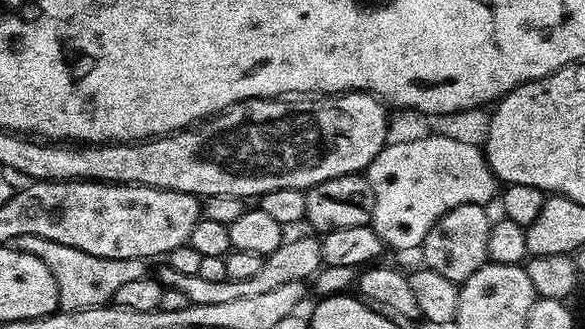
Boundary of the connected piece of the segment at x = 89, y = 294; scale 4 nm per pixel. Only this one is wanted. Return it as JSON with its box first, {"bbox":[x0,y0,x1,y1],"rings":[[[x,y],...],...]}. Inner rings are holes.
{"bbox":[16,237,148,311],"rings":[[[20,237],[16,240],[16,246],[19,251],[26,251],[29,255],[40,257],[40,261],[44,261],[44,265],[48,265],[48,269],[52,269],[52,277],[56,277],[58,282],[58,301],[63,311],[71,311],[72,309],[84,309],[91,305],[100,305],[101,303],[111,302],[112,297],[116,293],[116,289],[120,289],[120,285],[124,285],[124,281],[136,281],[136,277],[146,275],[148,269],[147,264],[141,259],[109,259],[108,257],[92,257],[92,253],[84,253],[80,249],[72,249],[72,245],[60,245],[60,241],[48,241],[48,237]],[[106,271],[118,271],[111,277]]]}

